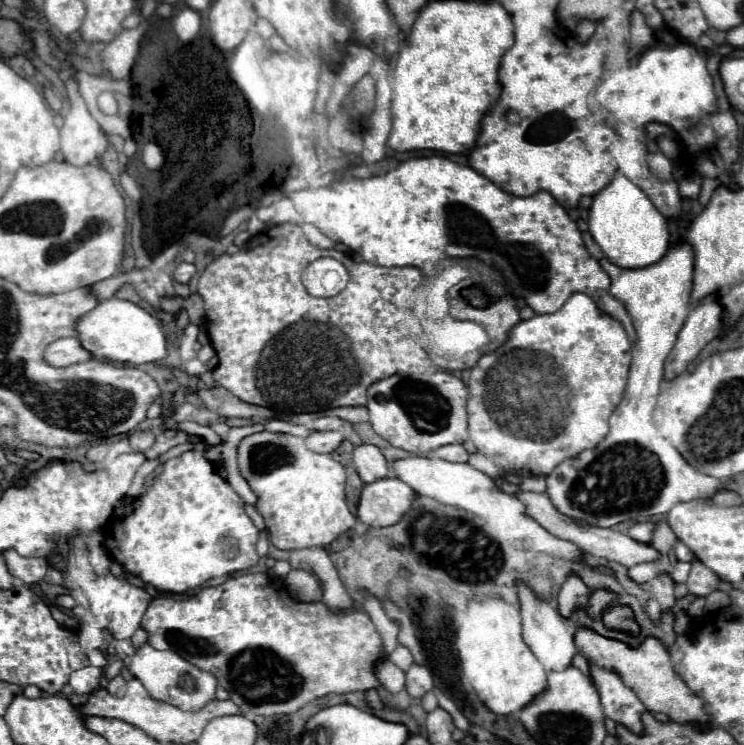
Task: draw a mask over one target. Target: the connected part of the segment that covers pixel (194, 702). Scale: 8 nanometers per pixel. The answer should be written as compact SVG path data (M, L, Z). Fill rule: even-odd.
M142 645L136 655L130 661L130 673L142 681L146 691L150 693L152 699L170 703L182 711L200 711L206 707L210 701L216 699L216 687L218 681L214 675L200 671L196 665L188 663L174 651L158 651L152 645Z

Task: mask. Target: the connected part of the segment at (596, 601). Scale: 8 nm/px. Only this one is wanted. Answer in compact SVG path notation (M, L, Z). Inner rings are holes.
M596 591L592 597L590 597L590 603L588 603L588 613L592 617L598 617L600 613L606 611L606 607L610 605L610 601L614 601L616 595L614 593L608 593L608 591Z

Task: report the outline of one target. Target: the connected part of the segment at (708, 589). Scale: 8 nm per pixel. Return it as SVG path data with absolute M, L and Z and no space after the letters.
M698 559L692 561L692 571L690 571L690 577L686 581L686 587L692 595L698 595L698 597L706 597L708 593L712 593L720 583L720 577L704 567L704 563L700 563Z

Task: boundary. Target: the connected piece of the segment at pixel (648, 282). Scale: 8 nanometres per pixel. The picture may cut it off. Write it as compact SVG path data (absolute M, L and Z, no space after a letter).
M678 239L676 243L672 243L668 253L658 263L654 263L652 267L644 267L644 269L622 269L622 267L616 267L614 263L610 263L608 259L602 259L600 265L612 279L610 295L626 305L626 309L632 317L632 323L636 327L636 333L638 333L638 341L632 347L632 365L630 365L628 387L626 387L624 399L620 401L620 405L616 407L616 411L610 417L610 433L606 435L606 439L598 447L586 449L580 455L560 463L546 477L546 485L548 485L548 495L560 513L564 513L572 519L578 519L578 521L586 521L588 525L612 527L612 525L628 521L628 519L644 521L644 519L666 515L680 501L694 501L694 499L712 497L720 489L720 481L714 477L702 475L700 471L690 467L684 461L684 457L666 439L660 439L660 435L656 433L654 421L652 421L652 411L656 407L656 401L660 395L660 383L664 379L666 357L670 355L670 351L676 343L676 335L688 315L694 266L692 247L684 247L684 243L680 243L680 239Z

